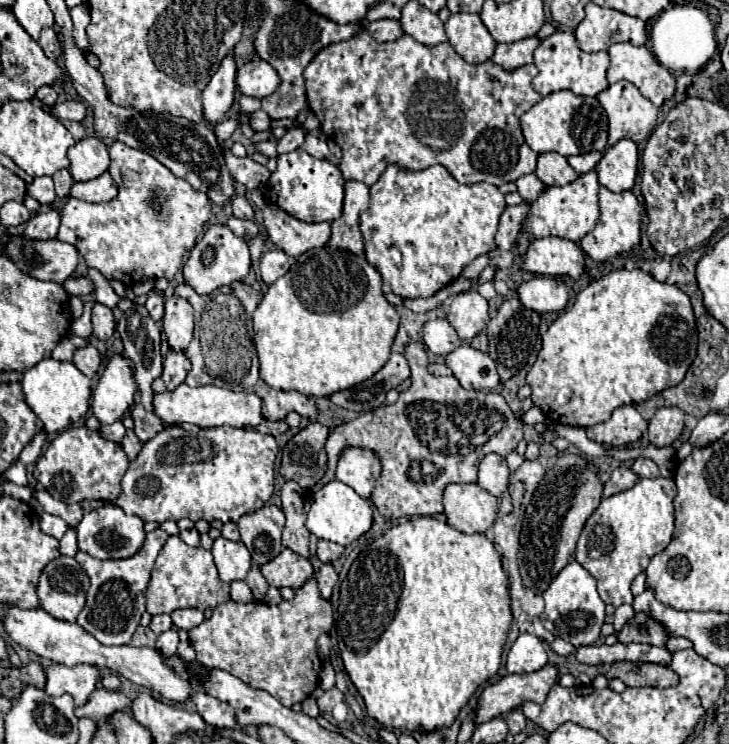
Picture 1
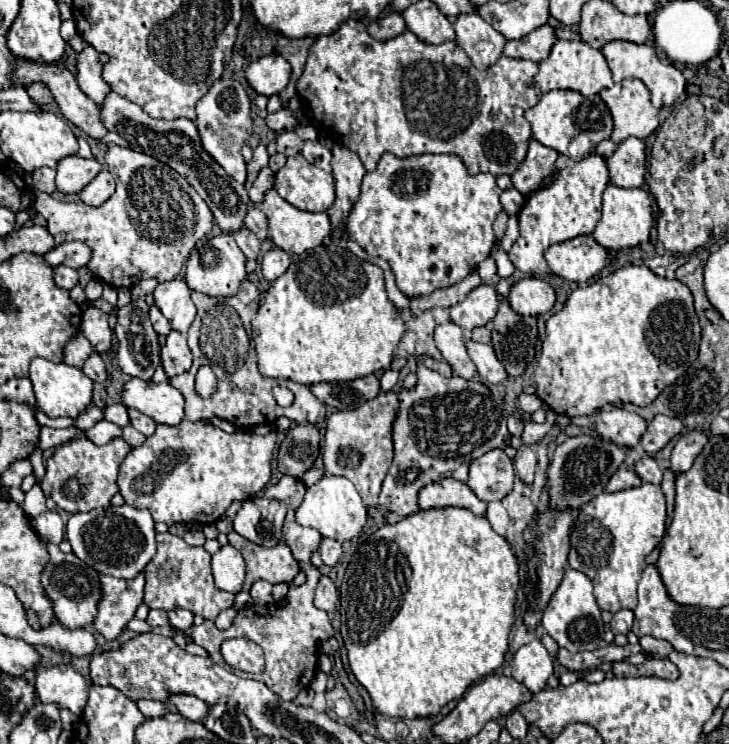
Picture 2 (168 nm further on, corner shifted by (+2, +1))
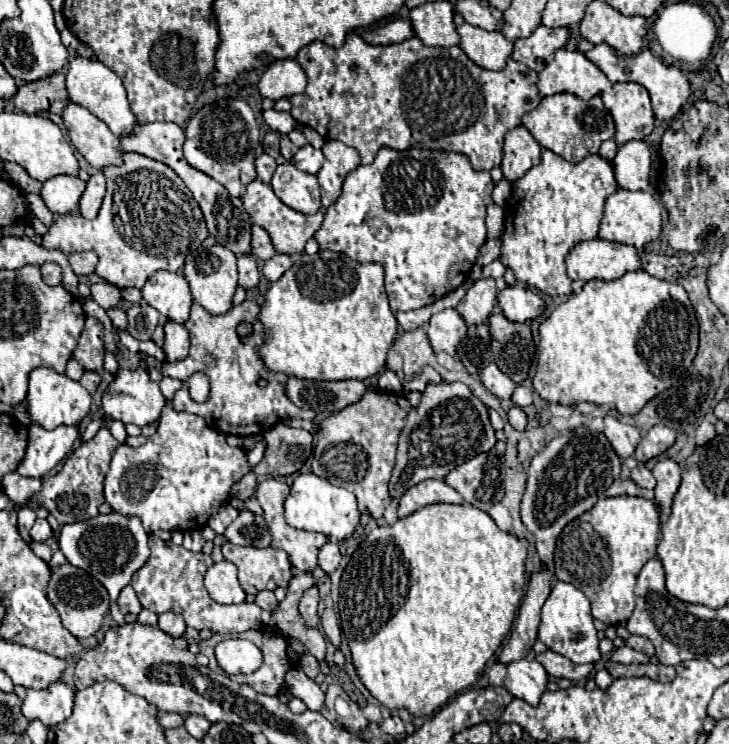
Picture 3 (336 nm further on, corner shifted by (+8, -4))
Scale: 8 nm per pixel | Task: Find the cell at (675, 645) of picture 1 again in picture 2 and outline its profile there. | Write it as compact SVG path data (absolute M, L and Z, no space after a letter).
M641 636L641 638L639 638L639 644L641 644L641 648L645 650L645 654L651 656L651 658L667 658L669 652L671 652L669 642L657 640L657 638L653 638L653 636Z

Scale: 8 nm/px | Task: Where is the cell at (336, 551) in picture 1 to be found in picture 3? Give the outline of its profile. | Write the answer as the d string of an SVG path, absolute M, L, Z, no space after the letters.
M329 541L327 545L323 545L319 549L319 567L325 571L325 573L333 573L337 569L341 561L341 553L339 553L339 547L337 543Z

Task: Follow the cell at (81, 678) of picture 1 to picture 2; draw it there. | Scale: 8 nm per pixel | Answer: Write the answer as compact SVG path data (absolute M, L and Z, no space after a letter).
M59 664L37 672L35 692L39 702L53 702L59 708L67 708L79 716L81 708L85 708L89 684L73 666Z

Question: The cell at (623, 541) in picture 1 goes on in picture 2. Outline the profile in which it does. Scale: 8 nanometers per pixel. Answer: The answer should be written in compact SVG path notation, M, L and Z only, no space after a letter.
M641 484L637 488L607 494L603 492L579 510L569 534L569 566L583 572L595 586L595 600L601 610L611 614L637 606L637 584L645 570L645 558L665 534L665 496L661 486Z

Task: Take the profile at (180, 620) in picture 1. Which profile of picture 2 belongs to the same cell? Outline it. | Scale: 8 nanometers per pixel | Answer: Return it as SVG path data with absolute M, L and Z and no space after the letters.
M175 608L175 610L169 612L169 622L171 622L171 626L175 626L177 630L185 632L185 630L189 630L191 624L193 624L193 614L191 614L189 610Z

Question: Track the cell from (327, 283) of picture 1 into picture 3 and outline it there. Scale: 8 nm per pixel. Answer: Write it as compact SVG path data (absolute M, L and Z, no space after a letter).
M319 251L315 255L301 253L293 267L287 269L279 281L271 283L265 293L259 321L265 329L259 359L267 365L267 369L311 381L363 381L377 375L385 367L387 353L393 347L397 333L397 321L389 309L383 287L383 267L377 263L355 263L333 251Z

